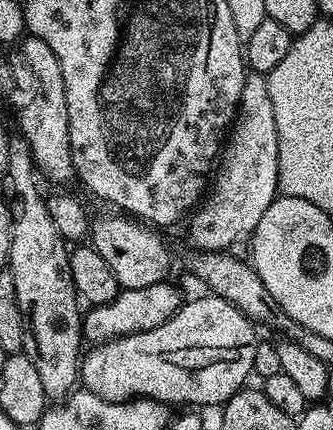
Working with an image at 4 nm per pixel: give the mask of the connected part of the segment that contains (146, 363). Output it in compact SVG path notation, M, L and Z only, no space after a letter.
M215 295L185 300L180 310L166 323L145 333L135 333L125 337L115 337L113 341L93 344L92 349L83 354L80 363L80 381L107 401L130 401L149 397L152 401L162 401L169 406L200 407L196 405L223 406L235 393L245 388L247 377L253 376L254 351L258 344L257 326L249 321L236 305Z

